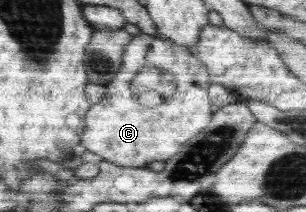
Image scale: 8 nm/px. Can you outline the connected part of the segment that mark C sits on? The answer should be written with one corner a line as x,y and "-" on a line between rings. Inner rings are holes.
141,31
133,34
133,38
127,44
123,54
123,63
113,75
112,80
105,85
105,96
101,101
92,105
85,113
85,131
81,137
80,147
84,151
95,153
102,160
109,161
121,168
144,168
151,162
169,160
173,157
183,143
187,143
191,137
197,135
207,128
211,122
211,102
208,96
208,79
205,65
201,65
200,58
193,55
189,49
183,45
175,45
169,39
159,38
157,35
147,35
-
148,67
158,67
163,71
174,75
176,90
168,100
161,101
160,105
145,107
141,101
129,89
133,77

